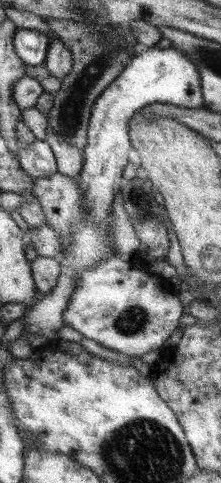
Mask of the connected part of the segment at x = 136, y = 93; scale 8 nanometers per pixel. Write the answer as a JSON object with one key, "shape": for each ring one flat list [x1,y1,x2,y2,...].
{"shape":[[172,47,140,48,125,65,119,76,98,96,90,113,87,130,87,146,83,148,85,165,78,176,87,198,87,213,74,229,73,245,61,258,61,273,58,284,49,293,44,294,23,316,24,331,19,339,30,344,33,335,45,335,47,341,59,338,59,329,65,325,63,316,70,304,70,296,77,288,79,273,91,265,113,256,113,247,109,233,106,232,108,216,113,211,115,194,121,190,123,172,129,160,127,154,132,148,128,134,128,121,145,106,155,103,173,104,182,108,201,109,204,100,200,85,200,76,190,58,183,56]]}

